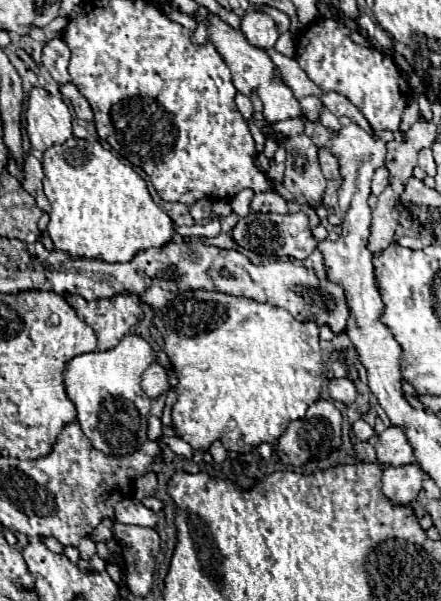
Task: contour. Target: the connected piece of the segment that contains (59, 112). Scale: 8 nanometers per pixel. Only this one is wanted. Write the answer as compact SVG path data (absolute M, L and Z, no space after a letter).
M45 89L31 91L25 119L31 145L39 151L49 149L51 145L63 145L73 137L73 117L69 113L69 107Z

